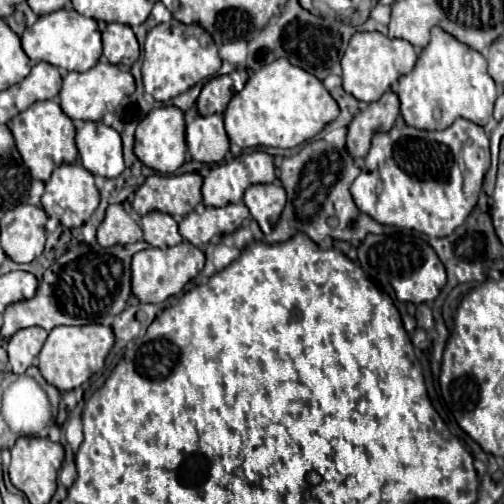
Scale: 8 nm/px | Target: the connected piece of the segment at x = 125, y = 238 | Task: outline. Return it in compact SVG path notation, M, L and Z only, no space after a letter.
M110 204L106 218L98 228L98 244L108 248L114 244L132 244L142 240L140 226L126 214L122 204Z

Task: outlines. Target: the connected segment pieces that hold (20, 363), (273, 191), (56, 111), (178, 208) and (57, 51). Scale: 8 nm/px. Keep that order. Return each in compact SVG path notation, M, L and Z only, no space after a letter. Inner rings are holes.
M32 326L32 328L18 330L8 340L8 358L14 374L24 374L24 370L34 364L46 338L48 338L48 332L44 328Z
M254 184L244 192L244 204L264 234L270 234L284 210L286 192L280 184Z
M54 100L32 104L32 108L12 118L12 122L8 122L8 128L16 140L16 148L22 154L24 164L30 170L30 176L36 180L48 180L54 168L58 168L60 164L72 164L78 158L78 150L74 144L74 124Z
M196 172L180 176L152 174L136 190L132 206L140 216L154 210L170 216L186 216L202 204L202 182L204 178Z
M58 10L40 16L36 24L32 24L32 28L24 30L22 48L34 62L48 62L68 72L86 72L98 62L102 54L102 40L96 20L86 18L76 10Z

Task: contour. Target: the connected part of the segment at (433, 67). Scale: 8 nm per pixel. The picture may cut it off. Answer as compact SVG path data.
M440 26L432 28L432 40L420 52L414 70L398 80L396 94L406 124L420 130L444 130L456 118L464 118L478 126L486 126L492 120L492 108L498 96L496 84L486 68L486 58L480 52L460 44Z

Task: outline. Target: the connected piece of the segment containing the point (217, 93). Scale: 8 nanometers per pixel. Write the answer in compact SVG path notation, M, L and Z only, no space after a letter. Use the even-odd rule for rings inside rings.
M214 76L212 80L208 80L196 100L198 112L202 116L208 114L222 114L228 106L228 102L234 96L234 86L232 86L232 78L230 76Z

